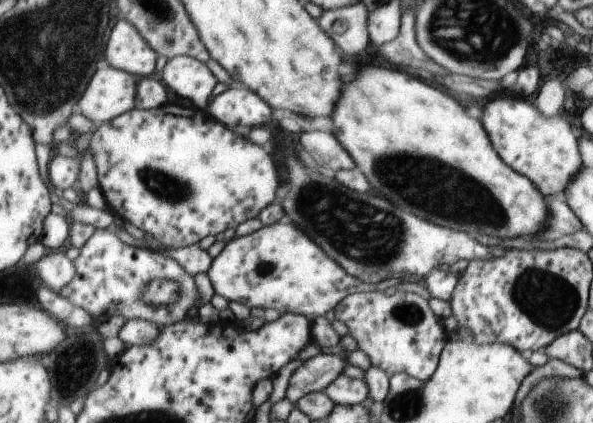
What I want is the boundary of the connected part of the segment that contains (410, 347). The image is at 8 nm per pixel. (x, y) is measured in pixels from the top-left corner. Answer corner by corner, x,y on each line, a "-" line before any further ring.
384,291
358,292
345,298
335,309
335,317
348,327
348,333
357,341
358,348
370,359
372,367
378,367
392,376
397,373
406,373
416,379
428,381
432,378
440,365
441,351
445,349
446,331
440,319
436,319
436,313
428,307
428,301
417,294
386,295

